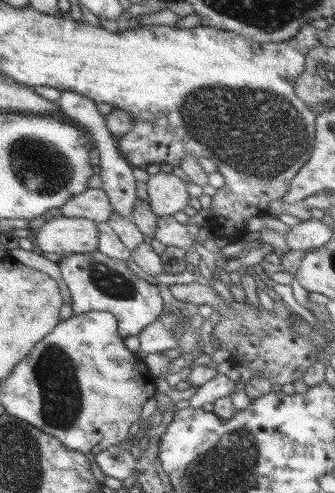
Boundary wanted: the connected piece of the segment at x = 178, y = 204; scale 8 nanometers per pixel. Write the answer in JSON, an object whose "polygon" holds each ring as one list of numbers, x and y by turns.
{"polygon":[[160,171,145,182,147,184,147,202,156,217,173,216,188,206,190,195,186,182,174,173]]}

